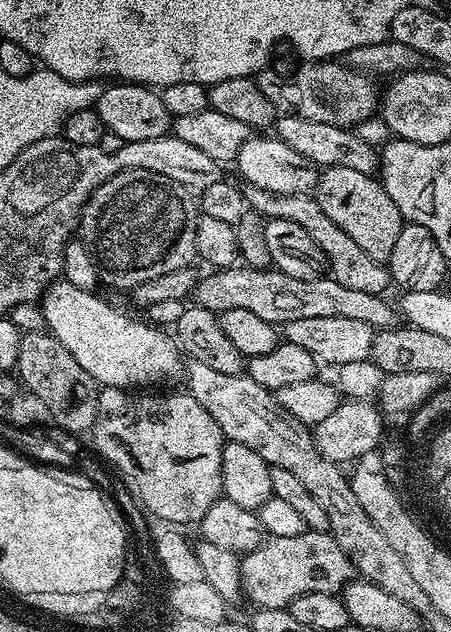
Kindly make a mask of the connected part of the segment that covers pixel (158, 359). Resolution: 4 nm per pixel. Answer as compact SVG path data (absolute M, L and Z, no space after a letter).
M65 280L54 282L43 294L40 307L47 329L64 344L76 364L80 364L80 368L84 368L84 372L88 372L88 376L92 376L99 387L150 388L153 382L166 382L183 373L184 355L165 329L152 326L144 320L140 322L136 318L129 318L124 311L109 306L92 291L82 289L81 285L72 285Z

